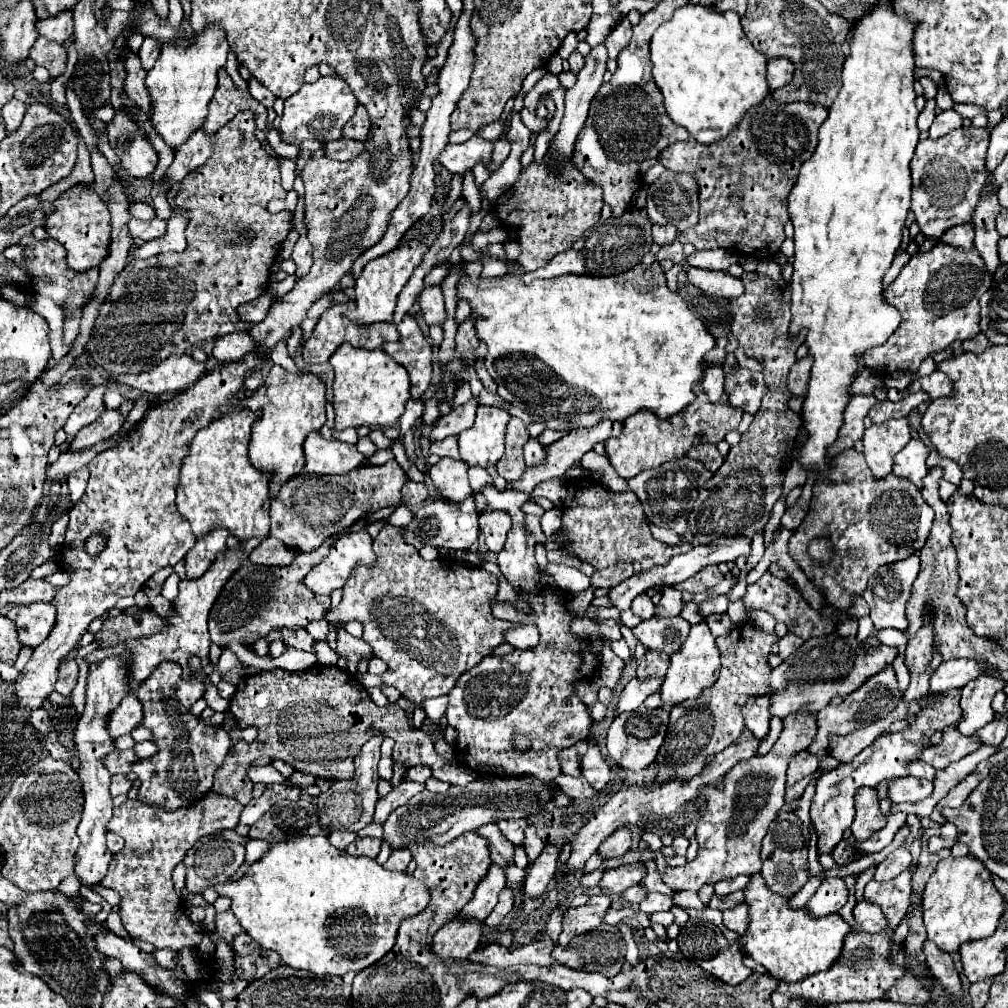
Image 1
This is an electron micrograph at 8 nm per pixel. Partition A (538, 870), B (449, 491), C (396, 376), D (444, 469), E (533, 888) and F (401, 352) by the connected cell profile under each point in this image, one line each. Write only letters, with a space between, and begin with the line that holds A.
A E
B D
C
F

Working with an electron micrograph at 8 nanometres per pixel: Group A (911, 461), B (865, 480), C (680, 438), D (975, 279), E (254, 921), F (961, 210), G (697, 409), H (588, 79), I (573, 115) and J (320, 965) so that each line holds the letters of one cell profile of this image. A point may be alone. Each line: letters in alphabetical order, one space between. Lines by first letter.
A
B
C G
D
E J
F
H I

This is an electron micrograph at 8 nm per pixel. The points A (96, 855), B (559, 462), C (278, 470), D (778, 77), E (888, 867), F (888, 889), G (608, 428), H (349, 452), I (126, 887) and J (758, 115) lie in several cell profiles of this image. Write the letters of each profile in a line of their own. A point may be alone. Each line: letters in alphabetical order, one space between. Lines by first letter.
A
B G
C
D
E
F
H
I
J

